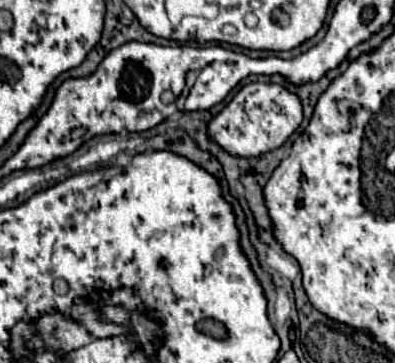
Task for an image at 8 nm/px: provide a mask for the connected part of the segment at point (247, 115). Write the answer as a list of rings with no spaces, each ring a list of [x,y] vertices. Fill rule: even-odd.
[[[276,83],[244,85],[234,99],[208,123],[208,137],[234,157],[258,157],[268,149],[278,149],[302,123],[302,103],[298,95]]]

